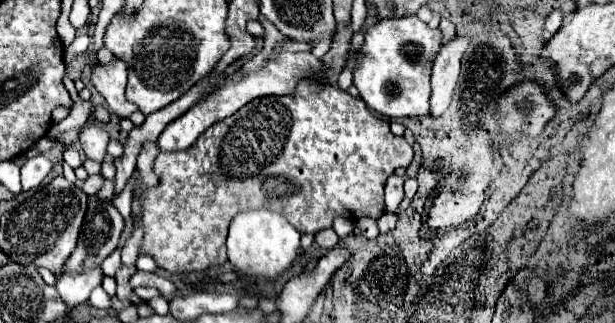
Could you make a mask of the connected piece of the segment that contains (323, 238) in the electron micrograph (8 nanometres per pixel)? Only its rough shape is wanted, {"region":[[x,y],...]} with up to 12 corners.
{"region":[[333,229],[315,233],[319,247],[333,249],[339,241]]}

